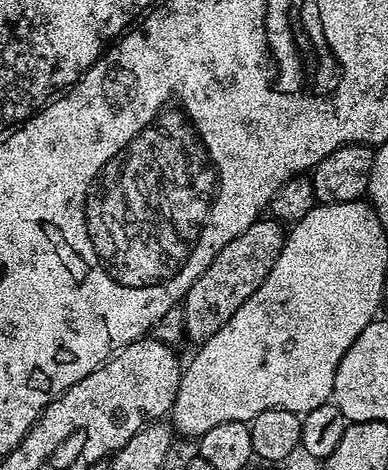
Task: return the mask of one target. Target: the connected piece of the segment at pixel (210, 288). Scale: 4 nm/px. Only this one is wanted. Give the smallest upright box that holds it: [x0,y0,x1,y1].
[182,218,285,346]

